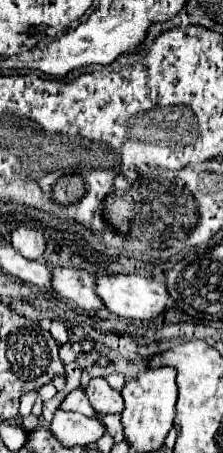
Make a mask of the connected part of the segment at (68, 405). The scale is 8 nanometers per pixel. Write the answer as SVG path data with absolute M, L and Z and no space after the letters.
M75 388L73 392L69 392L69 394L65 396L65 400L61 402L59 408L71 410L71 412L79 412L79 414L85 414L85 416L89 416L89 418L95 418L95 416L97 416L95 410L93 410L91 404L89 404L85 392L83 392L81 388Z

